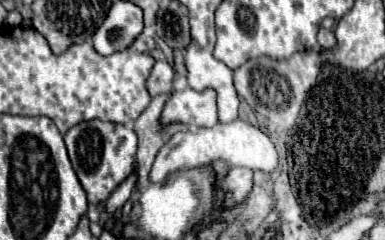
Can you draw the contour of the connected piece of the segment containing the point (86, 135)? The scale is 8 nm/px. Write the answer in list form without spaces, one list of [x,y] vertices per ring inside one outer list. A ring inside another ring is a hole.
[[[88,120],[78,122],[64,134],[64,142],[70,154],[70,162],[78,180],[82,182],[88,202],[100,204],[106,202],[114,188],[128,178],[134,170],[134,156],[136,156],[136,132],[124,124],[104,122],[104,120]]]

